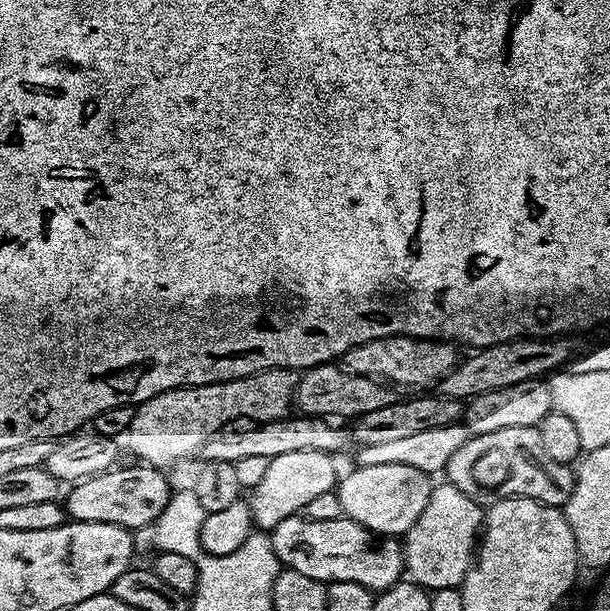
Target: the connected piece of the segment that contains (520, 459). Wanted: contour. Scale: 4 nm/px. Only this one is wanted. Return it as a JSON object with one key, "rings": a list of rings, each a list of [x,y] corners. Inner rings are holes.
{"rings":[[[534,426],[498,429],[493,433],[474,435],[455,452],[451,461],[447,461],[444,478],[455,489],[459,489],[459,493],[467,493],[467,497],[471,497],[471,501],[475,501],[482,509],[488,509],[504,499],[534,499],[546,503],[549,507],[564,508],[573,492],[575,471],[572,466],[568,467],[567,464],[549,456],[545,439],[539,431]]]}

